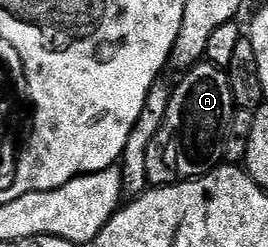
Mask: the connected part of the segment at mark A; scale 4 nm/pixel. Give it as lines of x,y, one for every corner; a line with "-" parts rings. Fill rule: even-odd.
202,62
186,71
172,89
169,97
169,109
163,118
163,126
159,134
151,142
147,150
147,174
149,183
153,186
179,184
182,180
195,180
206,176
218,167
223,160
223,146
229,135
229,126
235,111
228,71
216,68
211,63

